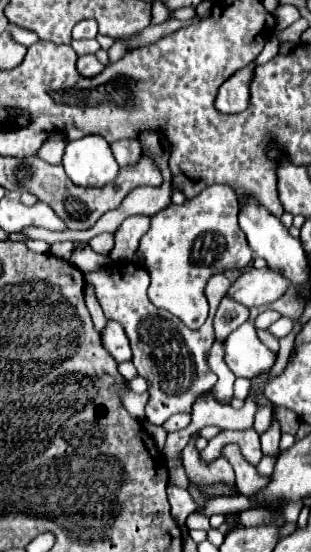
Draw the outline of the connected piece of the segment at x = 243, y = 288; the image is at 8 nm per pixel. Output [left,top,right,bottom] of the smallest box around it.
[228,267,292,307]

